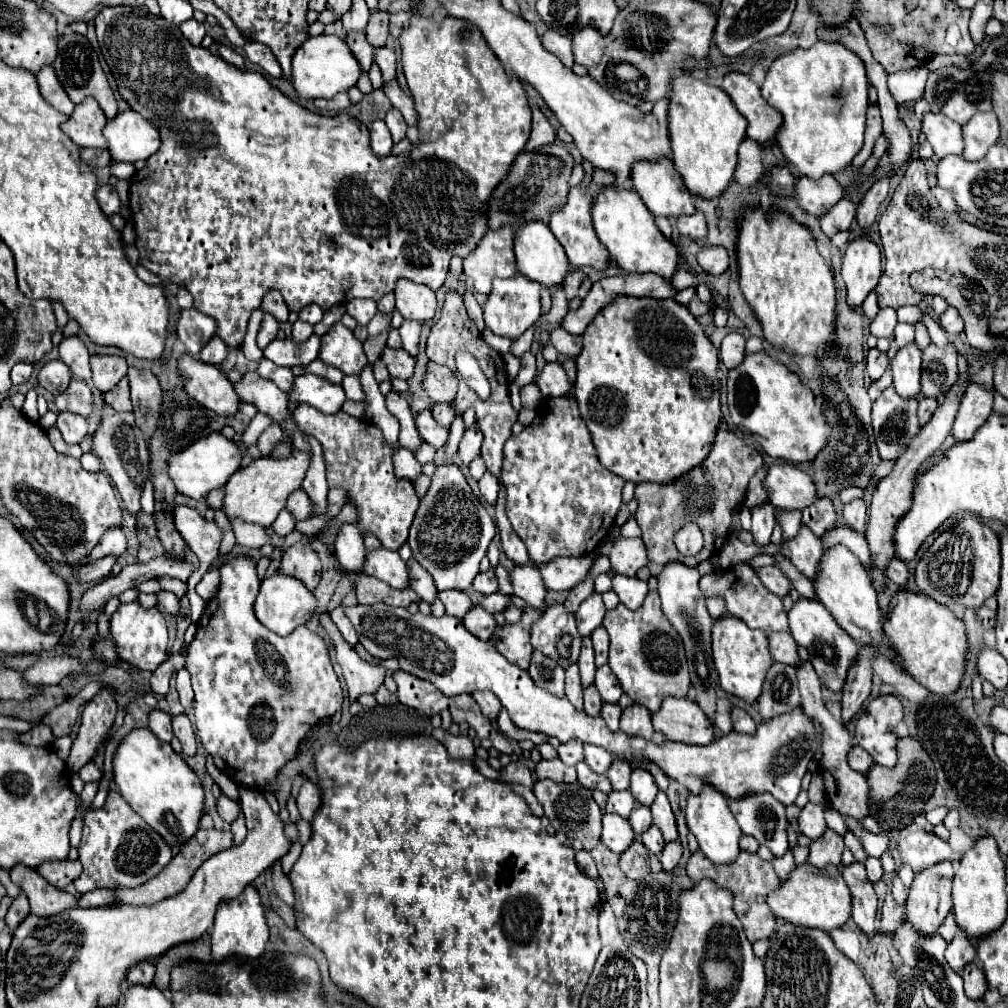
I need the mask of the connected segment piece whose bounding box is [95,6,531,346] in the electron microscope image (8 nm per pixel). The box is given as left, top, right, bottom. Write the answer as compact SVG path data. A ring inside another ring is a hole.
M113 6L113 8L101 8L95 18L97 28L97 40L101 46L101 52L115 76L115 82L119 86L119 94L129 102L129 106L143 114L147 120L151 120L163 138L163 146L147 160L147 166L135 174L135 178L129 182L129 194L131 194L131 212L135 222L135 248L141 254L141 266L157 274L163 282L171 280L173 284L187 288L193 294L195 310L211 316L217 320L217 336L227 346L241 346L247 320L255 308L259 308L263 296L269 290L279 290L289 306L289 310L299 312L303 306L315 302L323 310L331 308L333 304L345 304L353 298L371 298L379 300L383 294L395 290L395 282L399 278L407 278L411 282L427 284L431 290L439 290L447 278L451 256L457 254L465 258L475 250L479 244L479 238L487 234L487 202L491 198L491 190L507 176L507 170L511 170L511 162L525 150L525 144L529 140L531 132L531 108L527 104L527 96L523 90L523 84L519 78L509 78L503 70L503 64L491 48L487 46L483 34L479 34L479 28L467 20L457 18L443 18L441 22L433 22L423 16L413 16L411 26L403 30L399 42L403 50L403 72L411 90L411 96L415 100L415 110L419 114L419 144L403 154L407 162L403 162L403 218L399 218L399 210L395 210L395 174L383 166L383 158L375 156L369 146L369 130L363 122L349 114L339 114L335 118L321 116L315 112L309 112L301 104L293 102L285 94L281 94L277 88L273 88L259 72L241 70L219 56L211 54L203 46L193 46L187 42L179 30L179 26L171 26L161 16L149 14L145 8L139 6Z

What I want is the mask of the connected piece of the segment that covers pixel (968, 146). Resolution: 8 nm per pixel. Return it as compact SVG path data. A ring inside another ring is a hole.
M979 112L963 126L963 140L967 160L979 160L999 140L999 120L995 112Z

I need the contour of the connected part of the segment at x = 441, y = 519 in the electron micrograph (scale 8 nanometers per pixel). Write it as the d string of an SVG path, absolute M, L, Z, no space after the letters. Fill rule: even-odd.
M443 462L431 476L431 486L421 498L409 532L413 558L433 576L437 590L467 590L479 574L479 562L495 536L495 522L487 508L473 494L461 468L455 462Z

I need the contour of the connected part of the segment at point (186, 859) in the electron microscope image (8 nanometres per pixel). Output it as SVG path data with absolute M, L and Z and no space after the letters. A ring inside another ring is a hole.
M199 830L185 846L181 846L179 854L163 868L163 872L155 878L151 878L149 882L145 882L143 886L139 888L119 888L117 890L117 904L153 904L153 902L159 902L163 898L169 898L169 896L175 896L179 894L187 884L189 880L193 878L195 870L211 856L215 856L217 852L221 850L227 850L231 848L231 832L219 832L219 830Z

